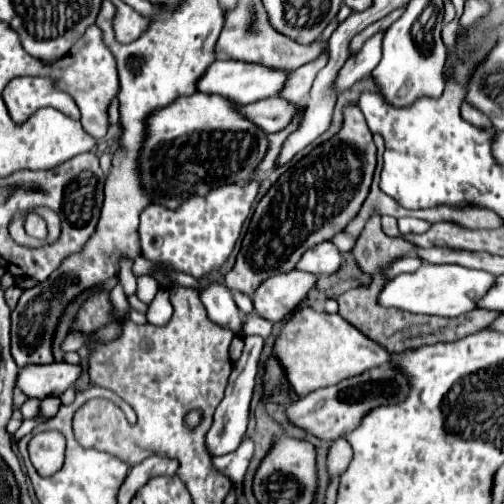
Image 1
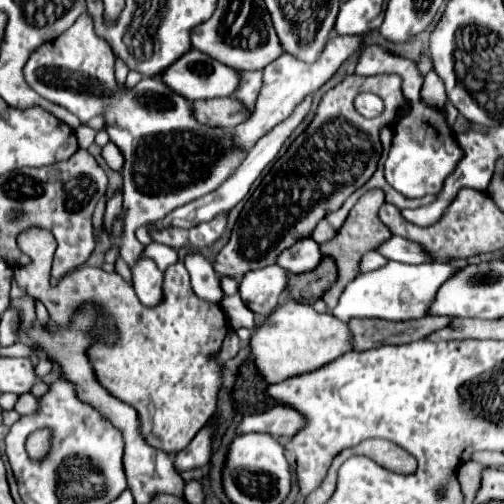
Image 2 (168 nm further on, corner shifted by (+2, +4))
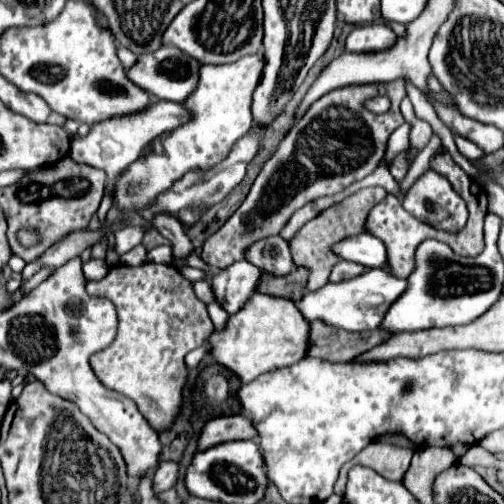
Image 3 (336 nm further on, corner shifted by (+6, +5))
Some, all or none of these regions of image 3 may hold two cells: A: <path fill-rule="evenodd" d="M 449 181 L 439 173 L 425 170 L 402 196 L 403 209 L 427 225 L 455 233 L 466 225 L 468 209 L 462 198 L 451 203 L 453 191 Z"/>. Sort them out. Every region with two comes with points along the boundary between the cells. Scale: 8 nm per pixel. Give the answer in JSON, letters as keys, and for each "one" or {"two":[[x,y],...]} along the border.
{"A":"one"}

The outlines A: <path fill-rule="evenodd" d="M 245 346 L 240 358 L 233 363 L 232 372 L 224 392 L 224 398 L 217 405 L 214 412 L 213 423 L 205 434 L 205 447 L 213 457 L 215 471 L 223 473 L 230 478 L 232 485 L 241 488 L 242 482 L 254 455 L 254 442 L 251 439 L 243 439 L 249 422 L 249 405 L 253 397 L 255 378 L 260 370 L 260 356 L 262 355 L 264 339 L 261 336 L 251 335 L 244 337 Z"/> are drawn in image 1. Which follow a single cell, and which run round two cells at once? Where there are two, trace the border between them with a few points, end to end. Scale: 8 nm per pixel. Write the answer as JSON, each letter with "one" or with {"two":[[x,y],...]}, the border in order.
{"A":{"two":[[244,440],[232,451],[213,458]]}}

